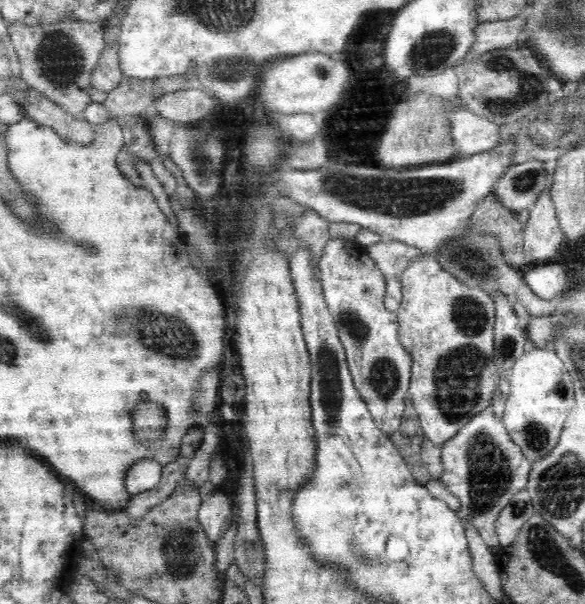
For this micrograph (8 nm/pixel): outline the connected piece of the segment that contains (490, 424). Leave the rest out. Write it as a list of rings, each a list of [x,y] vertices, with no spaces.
[[[489,404],[483,412],[475,414],[453,439],[443,444],[443,467],[437,480],[459,499],[460,507],[456,513],[462,522],[470,522],[490,550],[499,550],[498,516],[521,490],[526,489],[532,466],[513,443],[503,420],[498,420],[492,410]]]

